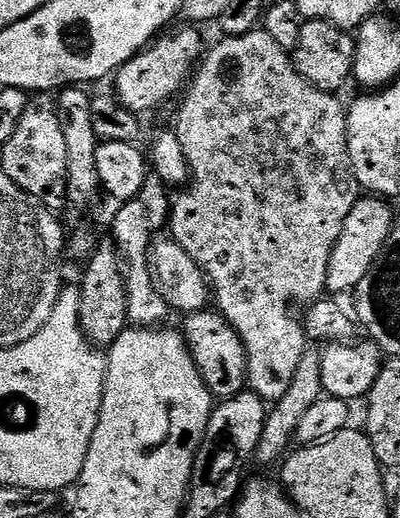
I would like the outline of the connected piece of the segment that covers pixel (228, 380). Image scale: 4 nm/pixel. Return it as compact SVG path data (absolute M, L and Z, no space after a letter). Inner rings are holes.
M209 308L199 313L185 314L183 321L186 322L180 325L180 332L212 396L215 399L225 399L243 392L248 385L248 355L237 331L222 318L221 313Z

